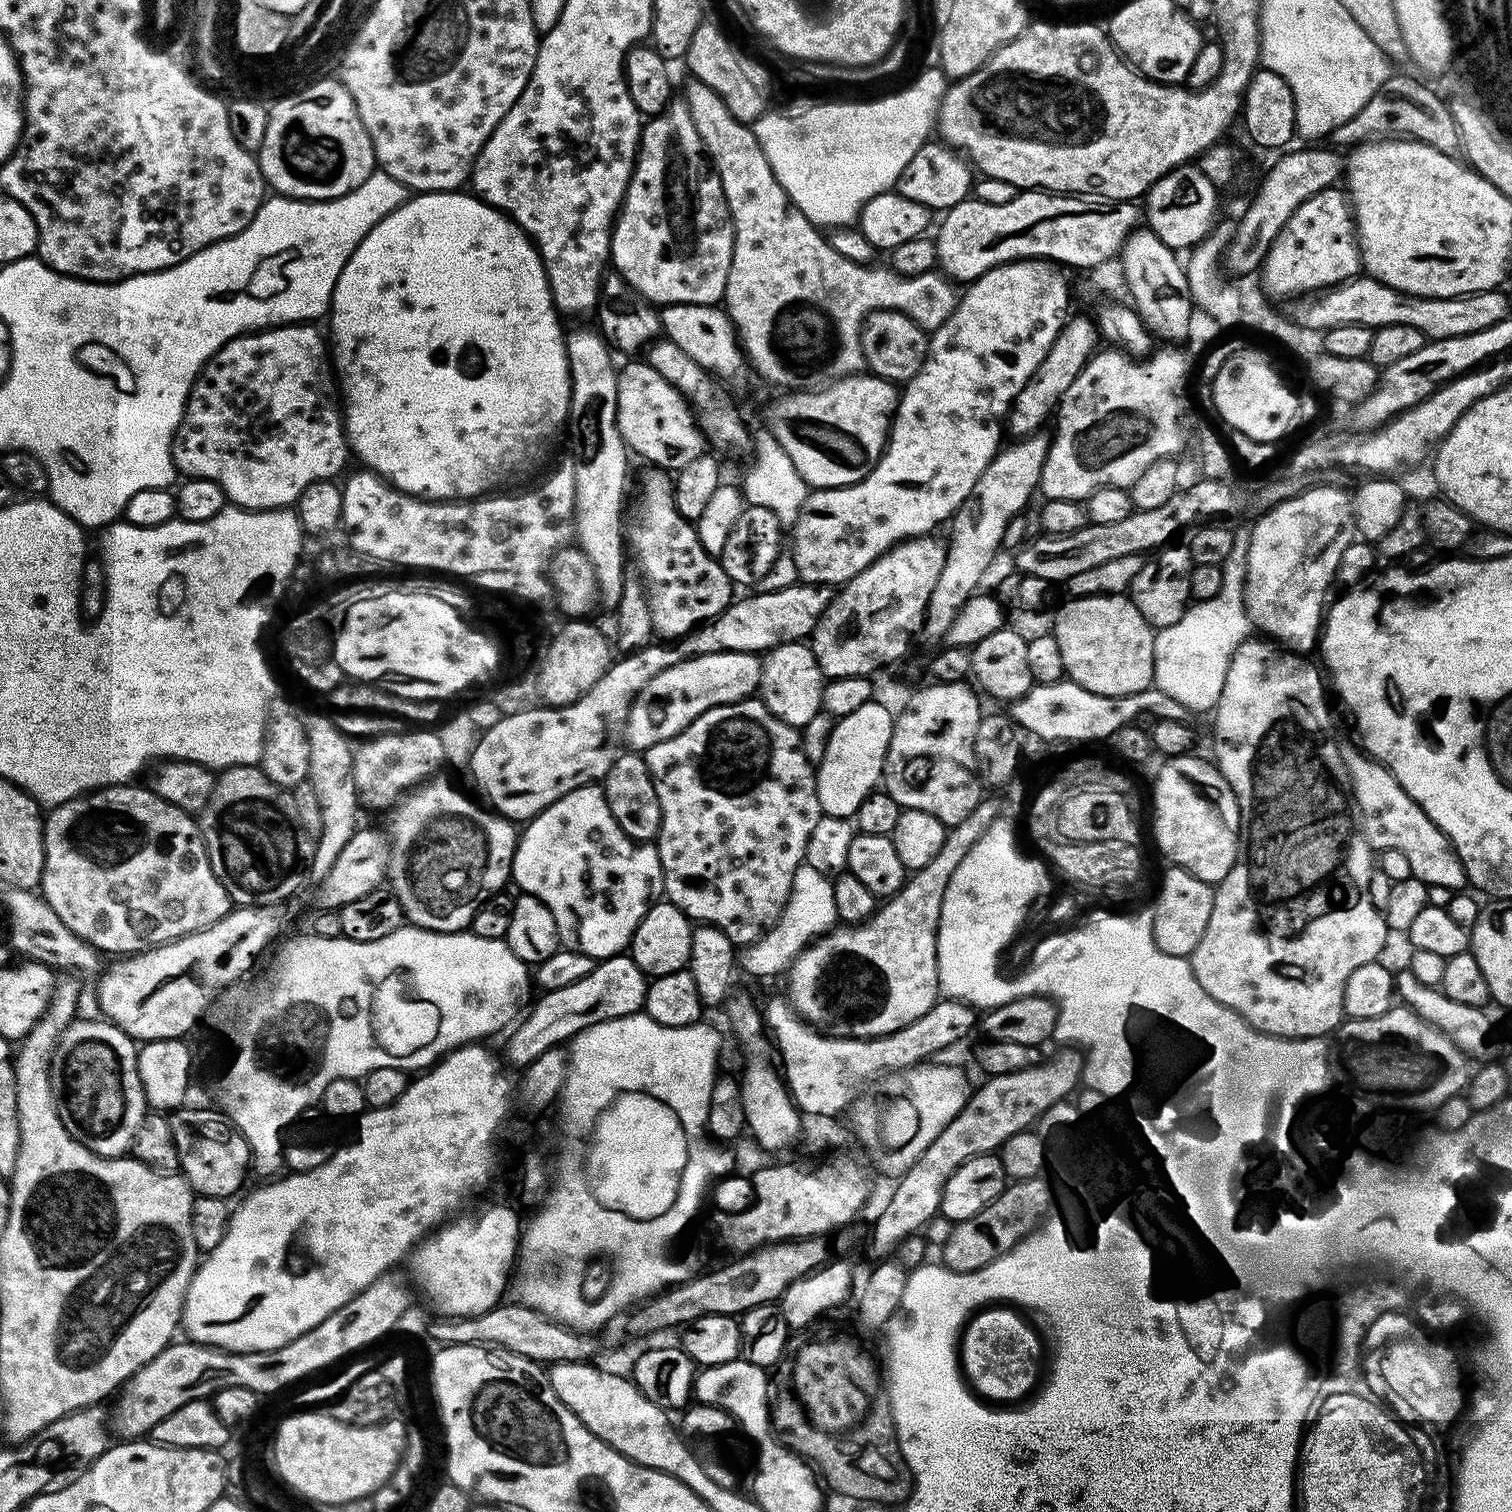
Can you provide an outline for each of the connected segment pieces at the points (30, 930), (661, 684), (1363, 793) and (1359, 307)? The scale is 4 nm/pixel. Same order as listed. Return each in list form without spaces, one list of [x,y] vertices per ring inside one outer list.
[[[8,888],[5,893],[4,912],[8,915],[8,936],[12,939],[13,946],[24,955],[21,957],[49,965],[56,970],[77,968],[80,972],[92,972],[99,966],[101,957],[97,949],[88,941],[75,936],[58,918],[47,900],[27,888]]]
[[[723,650],[687,657],[677,664],[670,665],[666,670],[660,671],[652,683],[653,690],[665,692],[669,697],[650,730],[653,740],[664,742],[670,738],[675,739],[701,719],[707,709],[751,697],[763,678],[763,659],[753,652]]]
[[[1369,763],[1364,776],[1364,788],[1354,792],[1354,800],[1360,803],[1364,815],[1362,831],[1373,849],[1393,848],[1402,850],[1410,862],[1413,877],[1426,885],[1442,886],[1445,890],[1460,890],[1465,887],[1464,863],[1460,860],[1451,840],[1438,825],[1402,790],[1402,786],[1387,768],[1379,763]]]
[[[1357,278],[1317,295],[1313,299],[1317,300],[1304,312],[1303,323],[1317,330],[1343,324],[1366,324],[1375,329],[1406,324],[1417,328],[1429,341],[1445,340],[1478,334],[1480,330],[1502,323],[1509,315],[1508,300],[1502,293],[1500,290],[1473,292],[1471,296],[1451,296],[1445,300],[1409,298],[1405,293],[1395,292],[1371,278]]]

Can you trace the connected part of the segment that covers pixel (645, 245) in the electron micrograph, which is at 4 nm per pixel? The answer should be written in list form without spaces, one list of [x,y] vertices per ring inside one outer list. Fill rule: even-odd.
[[[673,99],[659,114],[653,115],[648,125],[643,125],[638,136],[638,151],[632,169],[632,176],[628,179],[628,188],[624,191],[623,201],[618,209],[618,215],[612,225],[612,255],[611,263],[616,264],[615,271],[624,280],[625,285],[633,288],[637,297],[643,298],[653,306],[667,306],[669,304],[710,304],[719,305],[725,299],[728,291],[728,271],[732,265],[732,222],[728,215],[728,206],[720,190],[720,180],[715,171],[710,170],[706,163],[705,146],[700,141],[696,123],[687,103],[683,99]]]

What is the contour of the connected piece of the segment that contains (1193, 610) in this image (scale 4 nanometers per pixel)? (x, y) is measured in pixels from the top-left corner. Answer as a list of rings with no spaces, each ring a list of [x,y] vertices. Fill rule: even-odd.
[[[1219,594],[1189,605],[1183,618],[1165,629],[1167,640],[1174,641],[1174,650],[1170,646],[1161,647],[1156,688],[1193,713],[1211,713],[1220,702],[1228,661],[1251,633],[1249,630],[1252,630],[1251,617],[1241,599]]]

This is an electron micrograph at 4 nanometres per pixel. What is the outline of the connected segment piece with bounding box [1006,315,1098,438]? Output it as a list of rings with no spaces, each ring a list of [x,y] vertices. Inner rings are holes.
[[[1073,315],[1071,319],[1061,328],[1056,341],[1050,346],[1050,350],[1046,354],[1046,358],[1038,366],[1036,375],[1018,394],[1016,403],[1012,405],[1007,417],[1006,428],[1016,435],[1016,438],[1028,438],[1037,431],[1036,428],[1048,415],[1053,415],[1054,409],[1059,405],[1062,397],[1066,394],[1066,390],[1070,390],[1070,386],[1074,382],[1074,378],[1078,378],[1078,374],[1086,366],[1092,353],[1097,351],[1098,340],[1097,325],[1091,319],[1088,320],[1084,316]]]

